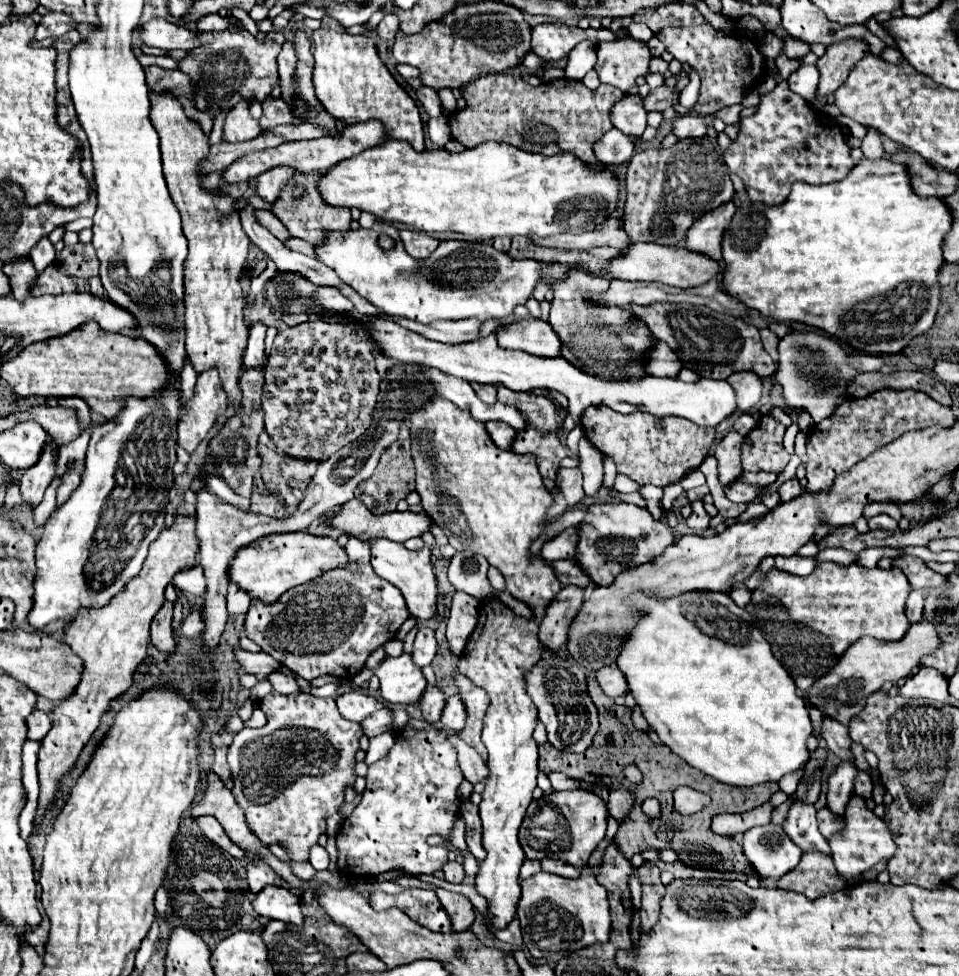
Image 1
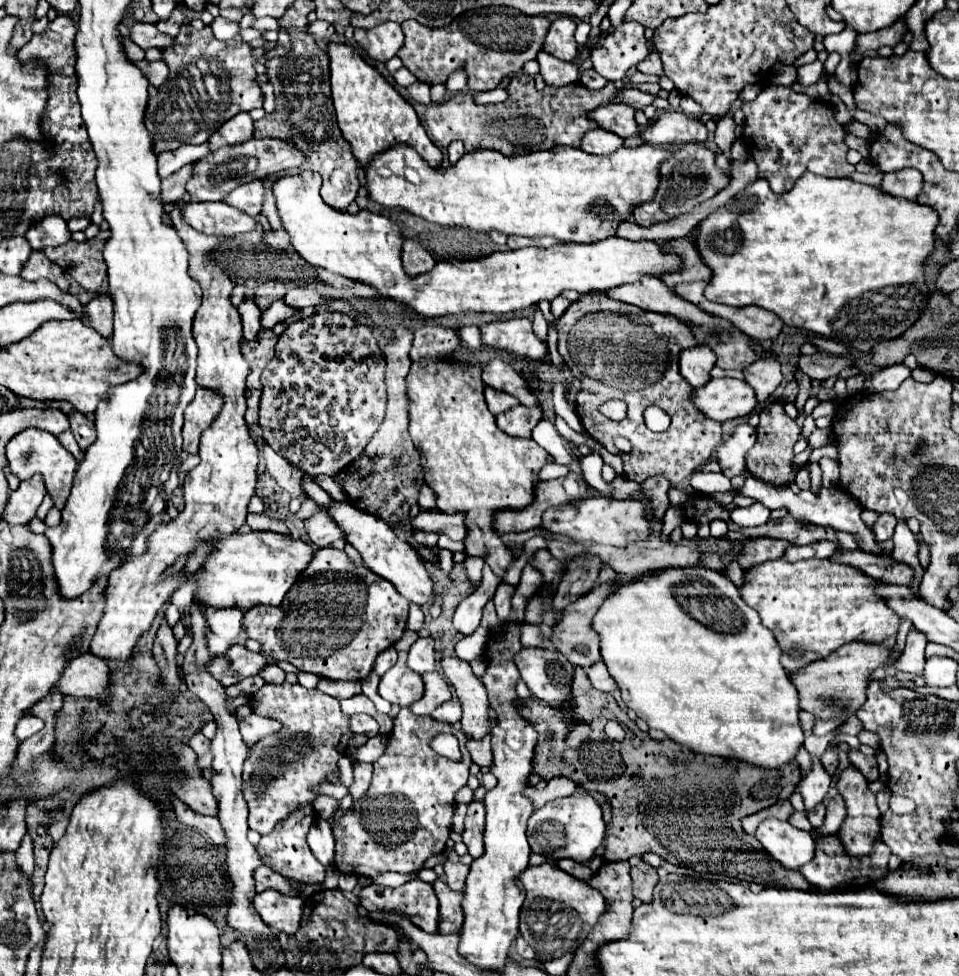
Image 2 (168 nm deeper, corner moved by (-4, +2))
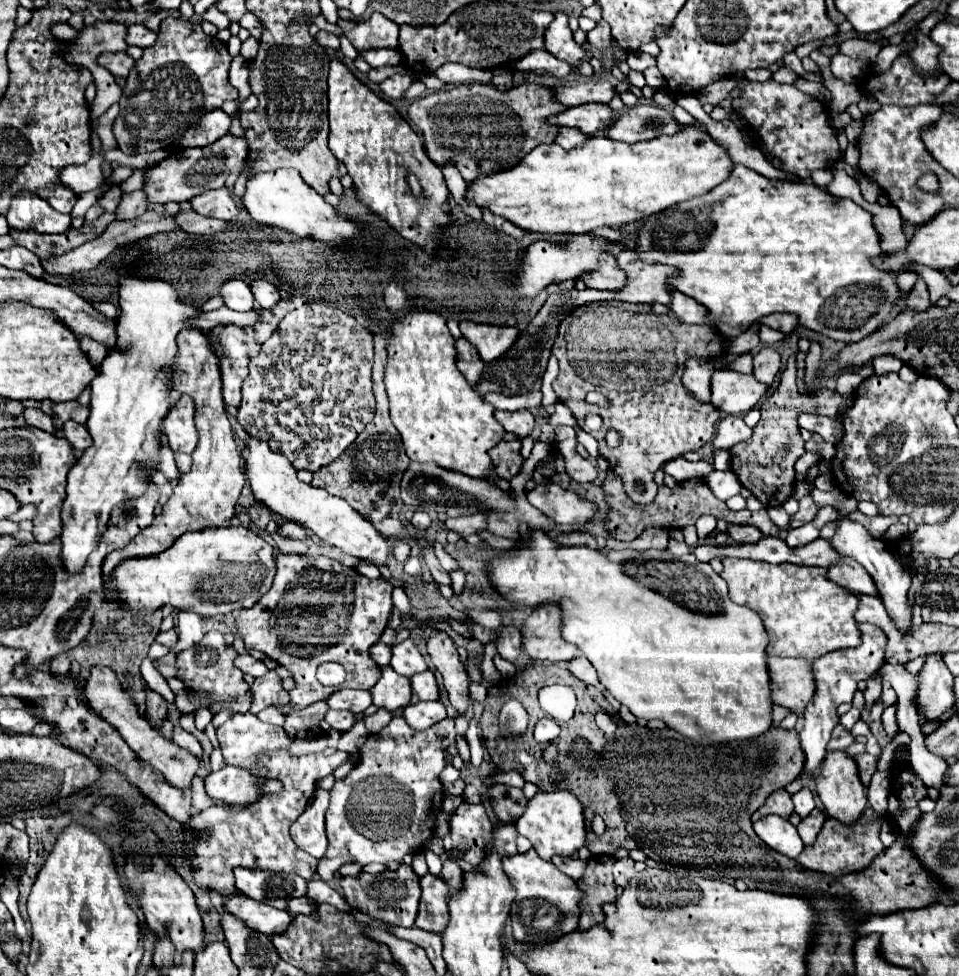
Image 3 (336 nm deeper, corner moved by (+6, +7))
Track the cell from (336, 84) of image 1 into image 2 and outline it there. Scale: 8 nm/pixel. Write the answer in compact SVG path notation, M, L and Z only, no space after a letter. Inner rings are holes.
M328 42L328 58L330 58L330 86L336 108L336 120L342 130L342 136L352 146L352 154L362 166L370 162L372 154L384 152L386 148L398 142L406 142L414 146L414 150L430 166L434 168L440 166L442 152L428 138L412 104L406 102L394 90L394 86L388 84L388 80L362 58L362 54L356 48L352 48L350 44Z

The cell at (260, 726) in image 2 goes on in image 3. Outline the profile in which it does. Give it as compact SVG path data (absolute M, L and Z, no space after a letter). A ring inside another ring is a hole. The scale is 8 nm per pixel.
M252 713L230 717L216 729L216 735L226 765L248 769L258 779L278 779L282 791L262 795L260 801L252 805L210 805L192 815L192 821L184 827L184 841L194 845L190 863L196 885L204 891L218 891L222 897L230 897L236 893L232 869L238 865L276 873L296 873L310 881L316 873L318 861L298 849L290 837L290 825L300 817L300 813L304 813L316 791L316 783L328 773L334 773L334 769L348 759L348 753L336 751L330 757L324 757L322 753L294 757L288 753L292 739L284 729L262 723Z

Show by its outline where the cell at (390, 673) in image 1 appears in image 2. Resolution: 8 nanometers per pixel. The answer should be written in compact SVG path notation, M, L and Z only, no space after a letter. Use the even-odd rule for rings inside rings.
M406 630L402 634L402 638L394 644L394 648L398 650L398 662L380 678L378 694L384 700L398 706L410 706L412 702L420 700L424 692L422 676L414 674L406 666L406 654L416 638L418 638L418 632L412 632L412 630Z

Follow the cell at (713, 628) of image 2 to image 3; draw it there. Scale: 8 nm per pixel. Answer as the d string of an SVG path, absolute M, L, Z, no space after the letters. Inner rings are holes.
M520 525L520 537L514 545L514 549L504 551L500 555L496 555L492 559L492 563L488 565L486 573L488 573L488 581L494 587L494 591L498 591L504 599L508 599L510 603L518 603L522 607L538 607L538 605L546 605L546 603L556 603L562 611L562 639L576 645L586 657L588 661L594 665L594 669L598 671L598 679L600 683L622 703L626 705L638 719L662 719L670 729L682 733L688 739L700 741L700 739L708 739L714 743L728 743L728 741L744 741L744 739L754 739L762 733L766 733L772 725L772 701L770 701L770 677L768 677L768 667L766 667L766 645L768 645L768 633L758 617L756 611L736 605L730 601L728 597L728 587L726 581L714 573L714 569L708 563L698 563L696 565L696 589L670 589L668 597L640 585L636 579L632 579L630 575L624 573L624 551L600 551L600 549L590 549L586 546L578 545L578 547L566 547L560 545L556 541L552 541L548 537L548 533L544 531L530 531L528 525Z

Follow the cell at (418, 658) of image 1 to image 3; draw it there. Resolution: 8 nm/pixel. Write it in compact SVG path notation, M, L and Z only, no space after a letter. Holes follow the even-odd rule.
M406 639L404 643L398 643L392 647L390 667L404 677L412 677L412 675L428 669L424 657L420 655L420 651L412 639Z

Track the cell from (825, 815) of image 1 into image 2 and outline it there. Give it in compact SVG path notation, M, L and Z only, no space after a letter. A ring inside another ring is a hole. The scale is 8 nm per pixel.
M818 804L818 808L814 808L812 812L808 812L806 816L808 816L808 820L810 820L810 824L812 824L814 828L820 828L820 826L822 826L822 820L824 820L824 816L826 816L826 806L824 806L824 804Z

